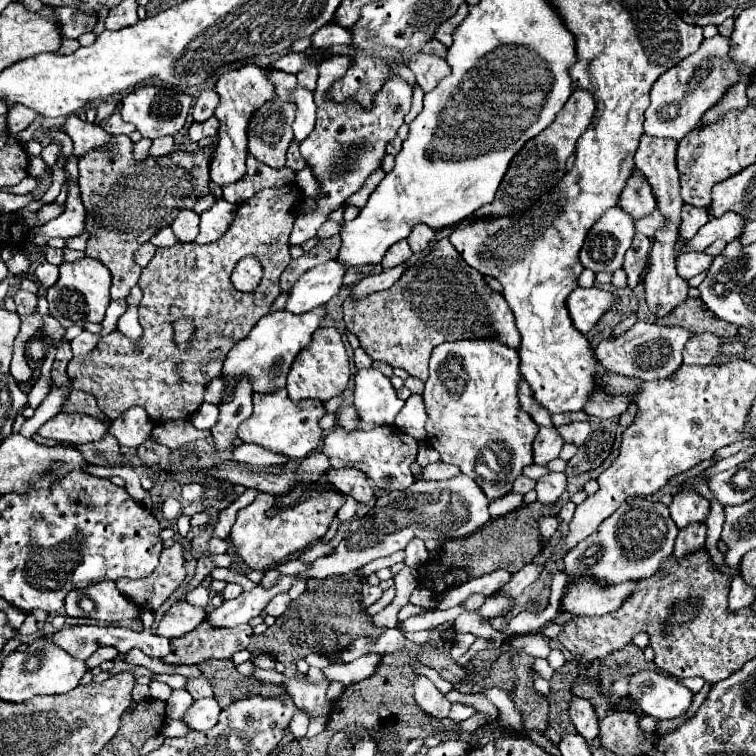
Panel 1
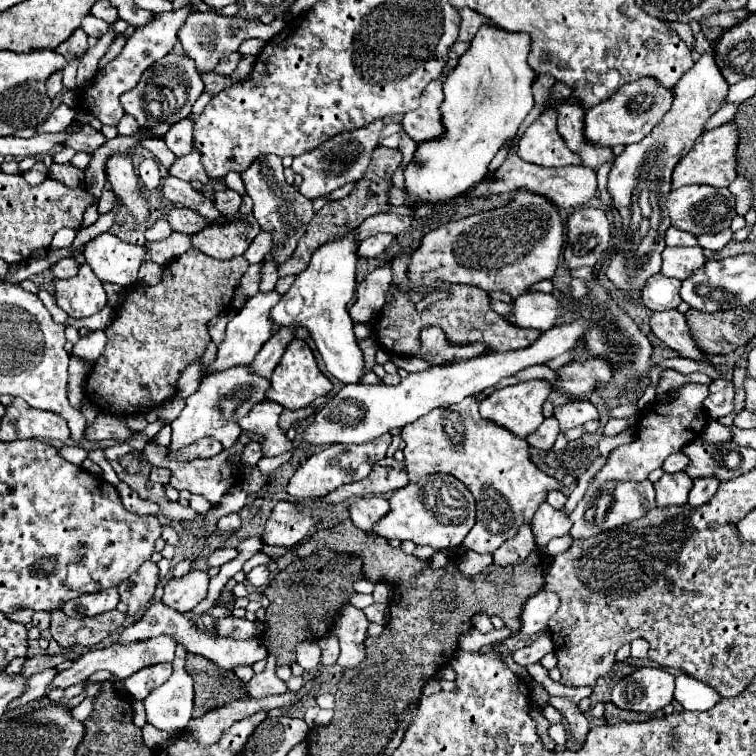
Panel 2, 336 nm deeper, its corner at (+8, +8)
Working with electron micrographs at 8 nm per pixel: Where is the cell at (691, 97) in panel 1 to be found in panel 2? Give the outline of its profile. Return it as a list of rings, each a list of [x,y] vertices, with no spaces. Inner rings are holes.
[[[647,76],[637,82],[621,86],[611,98],[605,102],[593,106],[585,114],[585,136],[589,142],[597,142],[601,146],[617,146],[617,144],[635,144],[643,140],[649,130],[661,122],[665,116],[665,110],[669,110],[673,100],[673,92],[665,90],[665,86],[659,84],[659,80]]]

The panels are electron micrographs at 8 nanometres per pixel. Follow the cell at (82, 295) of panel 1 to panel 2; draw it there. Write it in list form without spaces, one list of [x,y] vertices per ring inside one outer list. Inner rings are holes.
[[[79,264],[79,272],[67,280],[55,280],[55,300],[71,318],[93,316],[107,304],[103,282],[93,274],[89,264]]]

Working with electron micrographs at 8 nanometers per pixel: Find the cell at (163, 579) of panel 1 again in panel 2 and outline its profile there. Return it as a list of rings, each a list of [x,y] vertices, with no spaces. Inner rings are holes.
[[[147,560],[131,578],[119,584],[121,602],[127,604],[127,614],[143,614],[155,594],[155,588],[159,584],[159,566],[151,560]]]

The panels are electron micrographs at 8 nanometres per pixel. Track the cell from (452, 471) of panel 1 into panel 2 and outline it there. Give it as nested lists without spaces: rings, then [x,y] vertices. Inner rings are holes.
[[[383,458],[373,466],[373,470],[367,478],[337,488],[335,492],[331,492],[327,496],[327,502],[335,504],[349,496],[363,496],[363,494],[387,494],[387,492],[395,492],[407,484],[409,484],[409,478],[407,478],[405,464],[395,458]]]

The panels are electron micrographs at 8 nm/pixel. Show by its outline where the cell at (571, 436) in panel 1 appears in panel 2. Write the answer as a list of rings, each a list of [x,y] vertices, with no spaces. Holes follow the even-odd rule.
[[[581,400],[581,402],[569,402],[565,406],[557,406],[555,418],[559,420],[561,430],[569,430],[585,424],[587,420],[597,420],[599,412],[589,400]]]

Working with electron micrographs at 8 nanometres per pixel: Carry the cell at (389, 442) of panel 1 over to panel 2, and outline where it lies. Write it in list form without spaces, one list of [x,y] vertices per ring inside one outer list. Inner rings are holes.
[[[383,434],[381,438],[375,438],[373,442],[367,444],[333,444],[313,456],[309,456],[291,476],[287,492],[297,500],[297,502],[309,502],[313,498],[321,498],[339,486],[363,480],[373,466],[385,458],[385,452],[391,444],[391,434]]]

